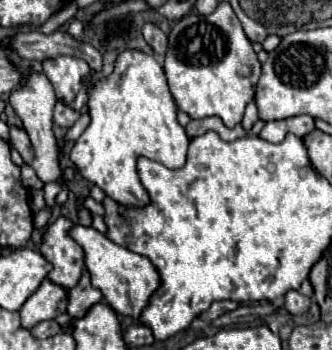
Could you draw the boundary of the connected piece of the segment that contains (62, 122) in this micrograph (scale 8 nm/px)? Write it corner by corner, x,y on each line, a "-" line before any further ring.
58,103
58,109
54,111
54,123
60,125
60,127
64,127
64,129
72,127
78,117
80,117
78,111
74,111
74,109
70,109
70,107
62,105
62,103

